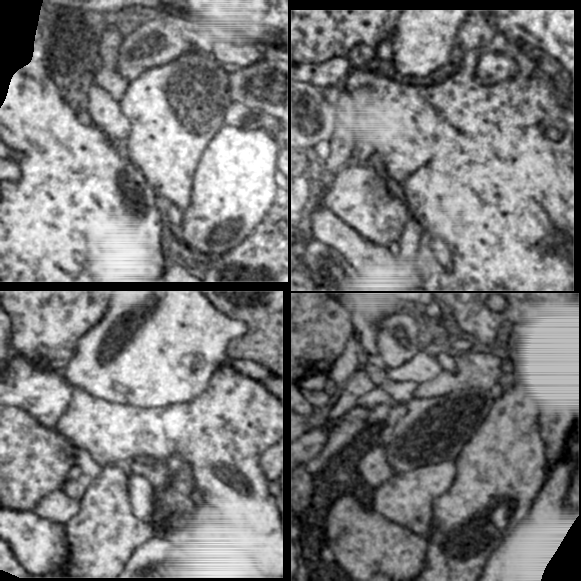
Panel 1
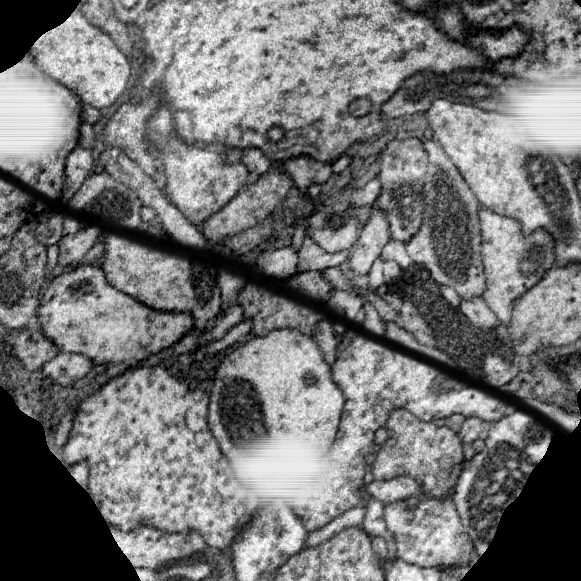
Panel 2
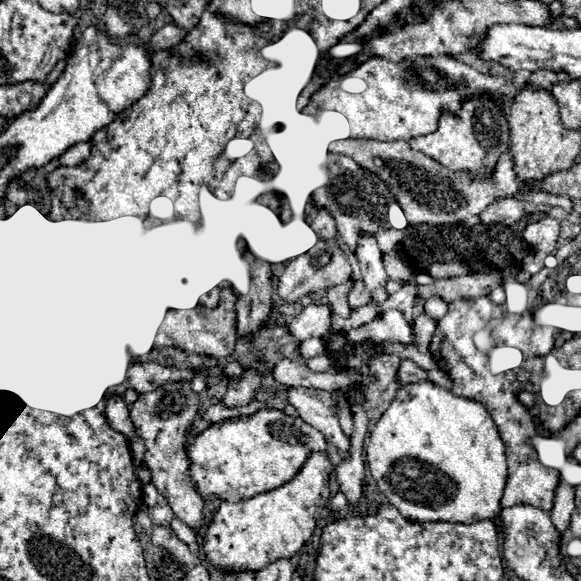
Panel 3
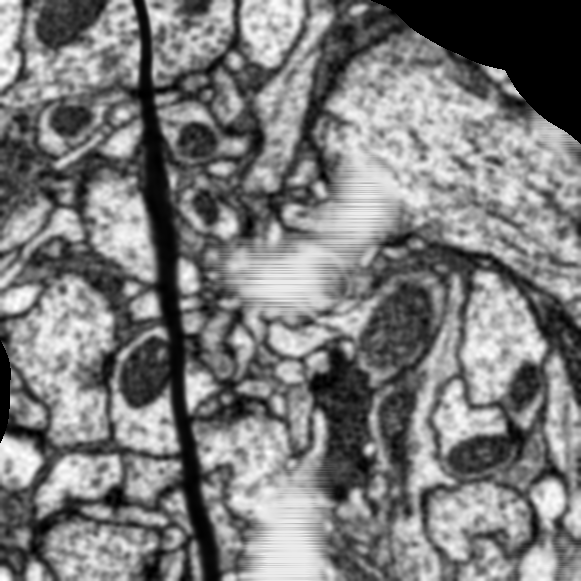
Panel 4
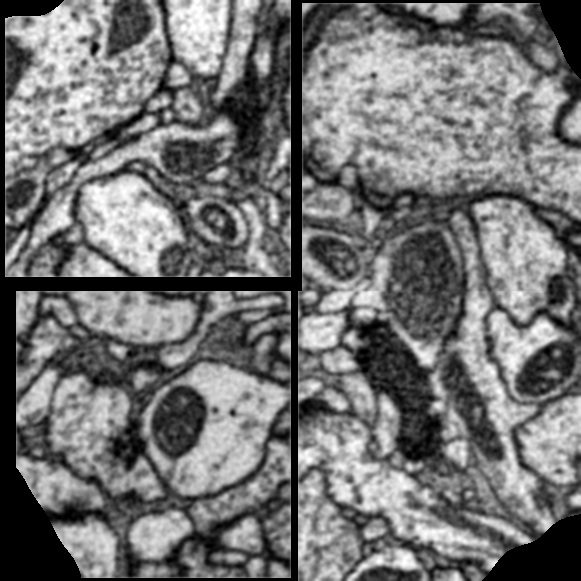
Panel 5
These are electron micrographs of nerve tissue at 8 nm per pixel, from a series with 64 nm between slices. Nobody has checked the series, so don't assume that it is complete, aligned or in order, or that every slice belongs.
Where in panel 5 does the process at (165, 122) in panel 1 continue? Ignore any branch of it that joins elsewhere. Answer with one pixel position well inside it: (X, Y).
(107, 303)

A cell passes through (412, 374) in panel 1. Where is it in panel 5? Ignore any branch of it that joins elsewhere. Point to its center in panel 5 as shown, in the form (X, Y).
(315, 334)

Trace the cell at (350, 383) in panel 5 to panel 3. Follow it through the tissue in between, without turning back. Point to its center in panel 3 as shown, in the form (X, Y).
(450, 290)

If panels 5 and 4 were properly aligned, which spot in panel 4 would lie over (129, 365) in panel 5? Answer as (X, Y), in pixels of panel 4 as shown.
(125, 300)

